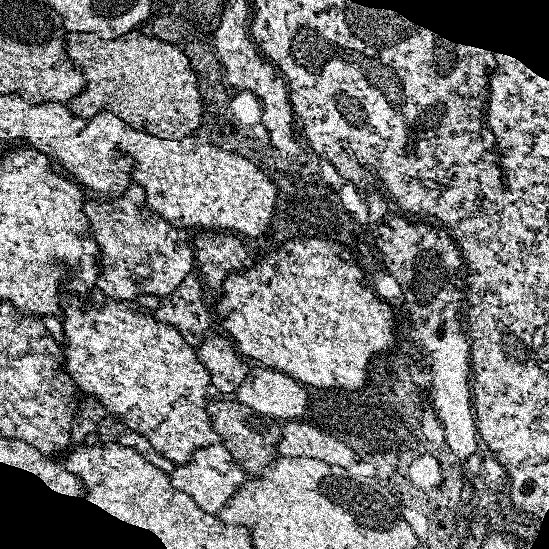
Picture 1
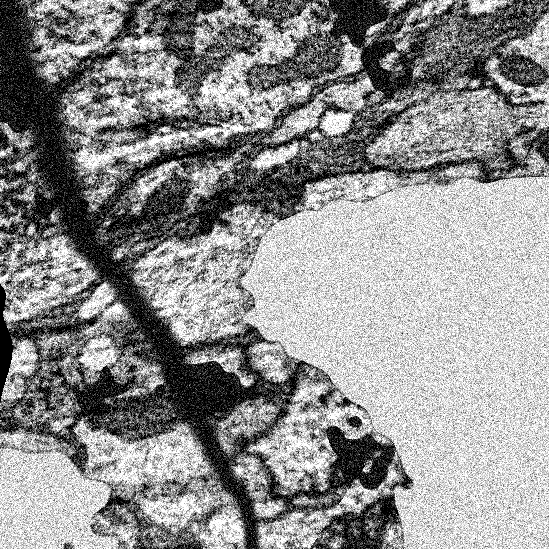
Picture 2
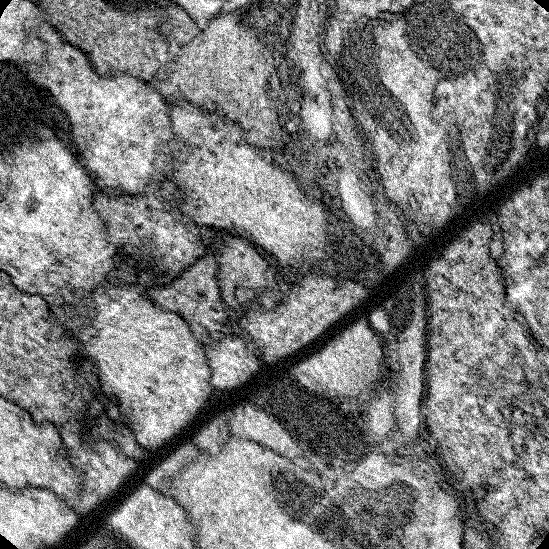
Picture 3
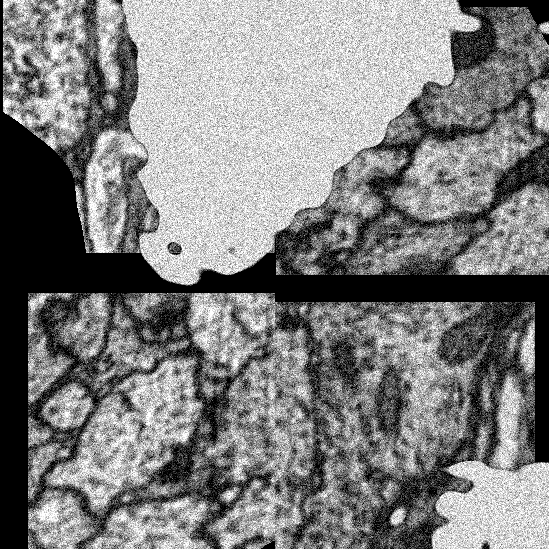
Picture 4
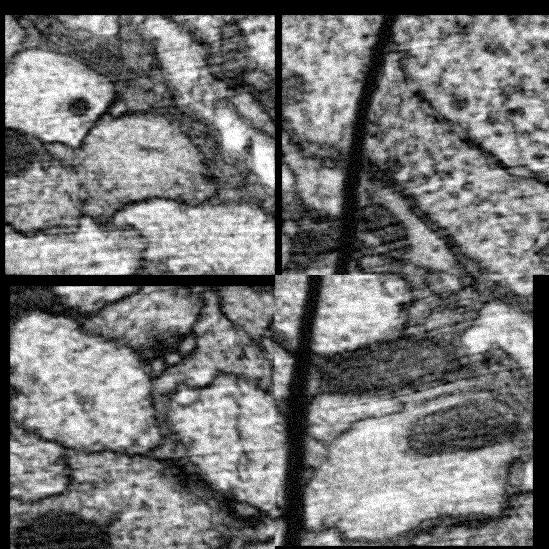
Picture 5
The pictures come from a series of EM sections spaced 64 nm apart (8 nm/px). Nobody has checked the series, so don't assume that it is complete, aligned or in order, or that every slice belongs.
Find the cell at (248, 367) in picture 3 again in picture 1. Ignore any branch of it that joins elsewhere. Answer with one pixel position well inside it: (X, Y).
(215, 354)

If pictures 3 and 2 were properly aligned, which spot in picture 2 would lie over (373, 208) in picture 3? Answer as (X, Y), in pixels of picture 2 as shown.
(267, 143)

